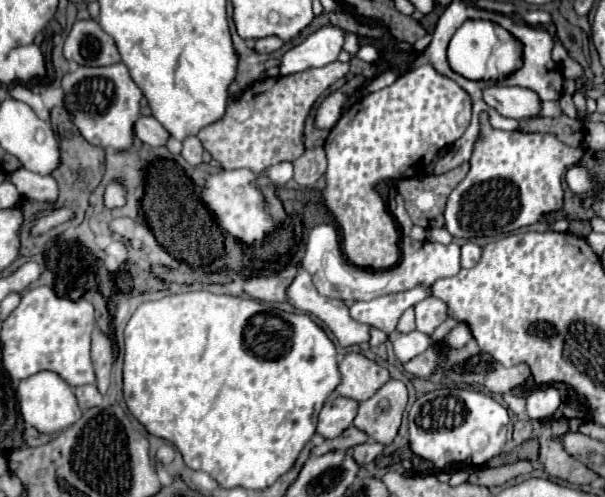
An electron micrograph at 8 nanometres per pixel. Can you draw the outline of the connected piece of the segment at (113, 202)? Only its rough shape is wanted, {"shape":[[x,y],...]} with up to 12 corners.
{"shape":[[122,180],[106,186],[104,206],[112,210],[126,206]]}

